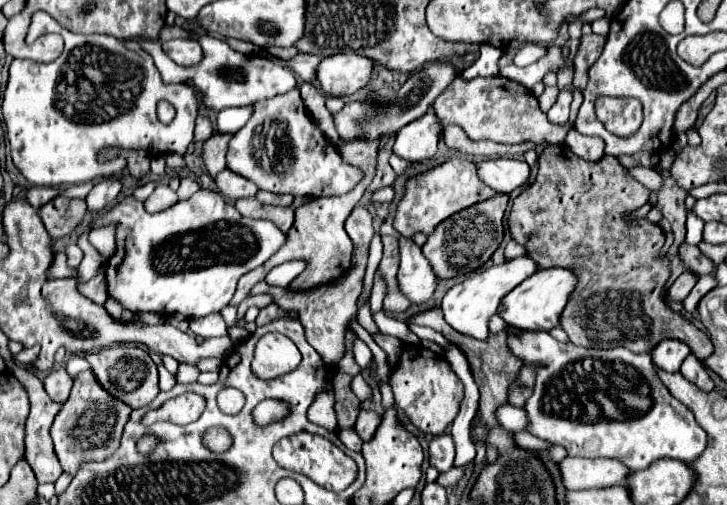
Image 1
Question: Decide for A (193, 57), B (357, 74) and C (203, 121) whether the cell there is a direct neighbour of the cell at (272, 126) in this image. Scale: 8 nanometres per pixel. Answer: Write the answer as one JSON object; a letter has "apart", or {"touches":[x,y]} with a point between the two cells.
{"A":"apart","B":"apart","C":"apart"}

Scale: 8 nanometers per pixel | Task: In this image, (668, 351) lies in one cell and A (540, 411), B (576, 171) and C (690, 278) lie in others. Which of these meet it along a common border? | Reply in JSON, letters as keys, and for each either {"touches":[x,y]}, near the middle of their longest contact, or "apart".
{"A":{"touches":[652,361]},"B":{"touches":[673,338]},"C":"apart"}

